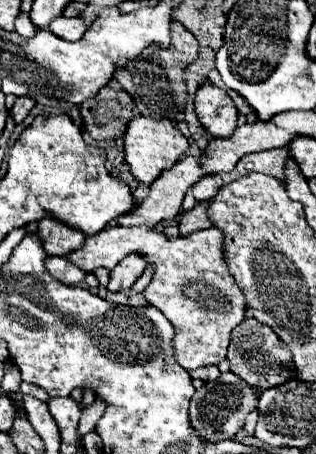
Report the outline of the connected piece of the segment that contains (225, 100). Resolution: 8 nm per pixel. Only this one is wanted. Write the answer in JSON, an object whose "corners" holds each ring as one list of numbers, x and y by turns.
{"corners":[[205,82,205,86,197,90,195,112,213,138,231,136,237,128,237,108,231,96,211,82]]}

